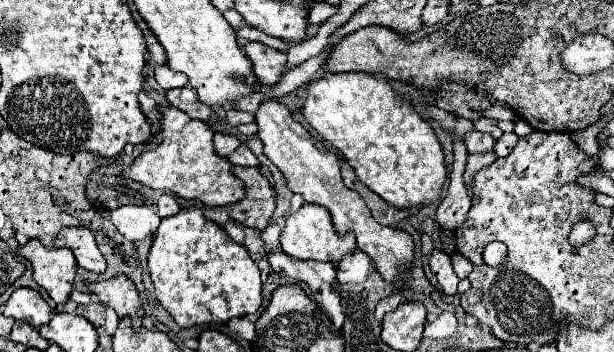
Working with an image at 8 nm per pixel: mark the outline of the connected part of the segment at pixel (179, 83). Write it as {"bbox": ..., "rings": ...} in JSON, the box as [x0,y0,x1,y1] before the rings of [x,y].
{"bbox":[156,66,188,90],"rings":[[[158,66],[156,68],[156,82],[162,90],[172,90],[172,88],[184,88],[188,84],[186,74],[174,72],[168,66]]]}

